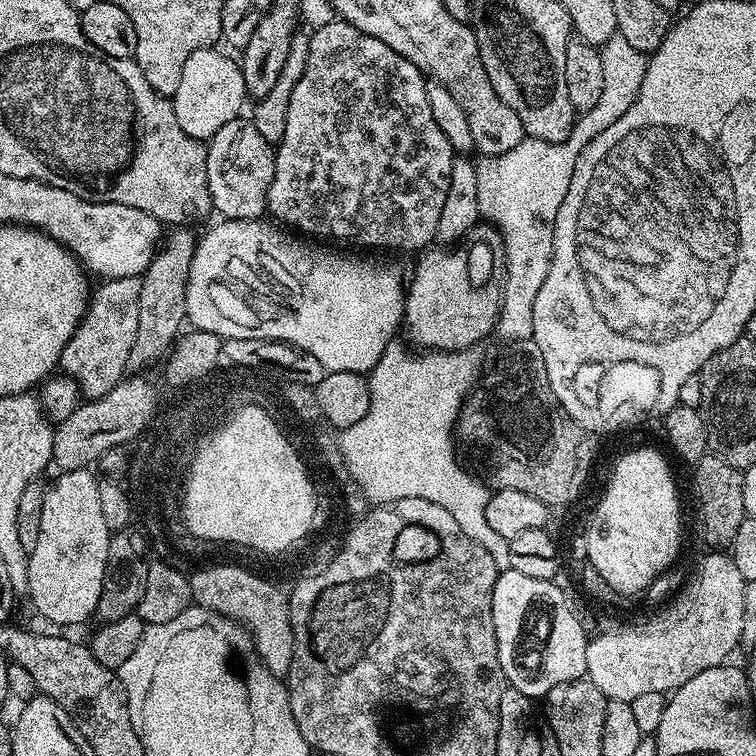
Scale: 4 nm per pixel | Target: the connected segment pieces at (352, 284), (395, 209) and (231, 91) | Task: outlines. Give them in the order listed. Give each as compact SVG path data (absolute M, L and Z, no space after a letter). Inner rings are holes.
M264 218L220 221L224 226L224 256L220 256L220 248L216 248L216 244L208 244L208 248L196 248L190 262L186 282L186 320L195 331L209 332L224 340L281 340L284 344L293 344L314 354L314 358L322 362L325 373L367 374L372 371L386 346L397 339L396 331L401 331L406 295L405 273L403 276L392 264L375 264L360 256L319 248L316 245L319 243L305 242ZM256 276L264 276L264 284L252 284ZM276 284L280 284L280 296L272 296L272 292L276 292Z
M337 18L330 22L330 26L322 26L321 29L313 31L308 36L306 70L302 78L298 78L294 94L290 94L290 110L286 110L286 134L282 134L280 143L275 145L276 169L274 182L270 182L268 191L267 215L289 229L297 228L292 229L297 233L305 232L300 234L308 238L333 236L336 240L345 240L346 243L357 244L360 248L401 248L404 252L412 252L415 248L427 249L438 236L438 222L444 212L446 194L450 190L450 170L454 159L446 134L438 130L438 122L434 122L434 114L430 114L427 89L424 73L419 72L406 58L402 58L402 54L390 50L386 42L378 42L378 38L358 30L353 24Z
M215 47L194 50L194 54L186 58L186 66L182 66L182 82L178 82L176 95L171 97L178 126L182 126L190 138L205 142L211 140L215 132L222 130L226 122L237 119L241 115L240 107L246 101L239 63L233 57L231 60L216 51L220 50Z

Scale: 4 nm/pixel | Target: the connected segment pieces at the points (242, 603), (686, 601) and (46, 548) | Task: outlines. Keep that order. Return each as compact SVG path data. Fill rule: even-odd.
M212 568L195 576L192 598L199 607L209 608L243 625L251 633L253 649L260 655L264 666L275 676L287 677L292 665L291 633L288 631L284 600L268 584L260 583L247 572L236 571L236 568Z
M720 550L709 551L709 556L700 560L696 573L688 585L676 596L676 601L664 612L661 620L649 624L628 624L625 628L612 628L601 636L593 635L586 646L586 676L602 690L607 700L632 701L638 694L671 694L681 688L694 674L710 670L725 663L728 656L741 643L743 634L743 598L745 580L738 566L734 566L731 555Z
M79 468L78 470L70 470L69 472L61 471L60 477L51 485L47 485L44 493L44 501L42 502L42 514L38 522L38 542L34 542L34 550L28 553L28 591L27 599L32 599L32 604L37 613L46 618L50 618L50 622L58 622L59 624L78 624L83 625L84 620L92 620L96 607L98 606L98 598L102 594L102 582L106 574L106 558L108 557L108 538L109 531L106 521L102 518L102 509L98 503L98 480L88 468Z

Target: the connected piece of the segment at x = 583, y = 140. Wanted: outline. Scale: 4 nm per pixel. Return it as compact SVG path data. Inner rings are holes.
M619 34L612 36L605 44L599 45L600 57L602 58L602 98L592 109L579 113L576 117L575 124L572 125L570 134L562 142L557 144L547 144L533 136L525 136L514 150L506 150L506 154L498 154L502 160L528 160L522 164L528 164L522 168L524 172L518 174L522 178L522 186L514 186L508 182L496 182L488 178L478 178L478 200L482 200L482 206L490 204L490 210L486 210L483 219L492 227L497 228L500 236L504 240L504 267L502 269L502 291L500 293L500 319L497 320L495 331L501 332L505 341L526 340L531 337L532 327L534 326L534 298L538 298L538 290L542 290L542 282L546 282L546 274L550 270L552 261L552 247L554 246L554 222L558 218L558 208L562 206L562 198L566 198L566 190L570 190L570 178L574 174L574 166L578 154L584 150L587 144L610 122L618 122L626 110L634 102L638 90L642 90L642 78L646 78L646 66L648 65L648 56L645 53L634 50L626 38Z

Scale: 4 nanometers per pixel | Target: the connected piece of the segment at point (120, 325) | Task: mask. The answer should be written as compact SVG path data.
M138 276L117 280L105 279L100 289L91 293L84 317L66 342L60 355L59 371L80 387L81 397L98 400L110 394L114 386L125 379L130 349L138 334L138 294L142 282Z

